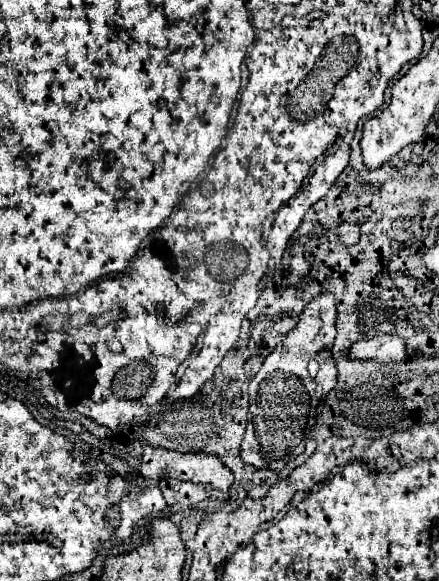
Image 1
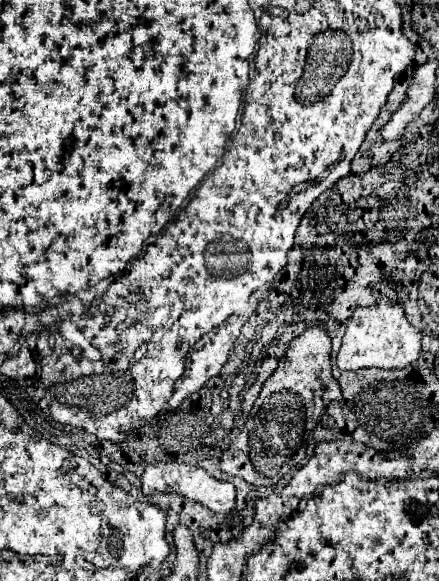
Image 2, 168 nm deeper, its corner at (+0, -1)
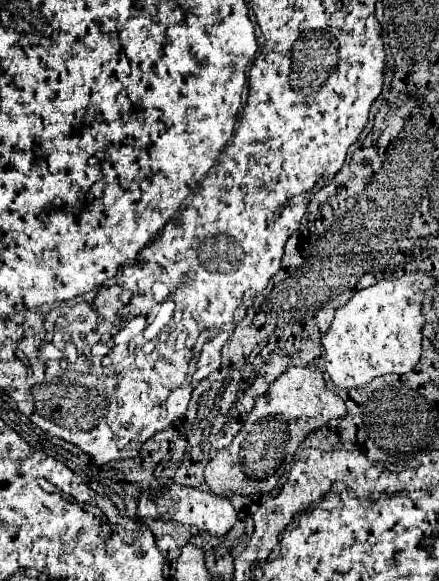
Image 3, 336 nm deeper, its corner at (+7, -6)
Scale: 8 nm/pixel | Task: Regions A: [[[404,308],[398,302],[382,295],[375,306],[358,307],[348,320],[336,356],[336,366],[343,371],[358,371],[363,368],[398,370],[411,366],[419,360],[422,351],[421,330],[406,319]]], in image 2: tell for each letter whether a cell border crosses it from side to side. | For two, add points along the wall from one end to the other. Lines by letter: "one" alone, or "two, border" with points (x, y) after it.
A: one

